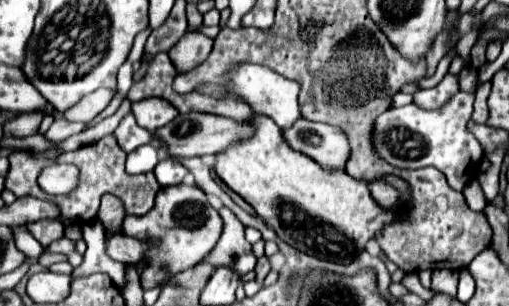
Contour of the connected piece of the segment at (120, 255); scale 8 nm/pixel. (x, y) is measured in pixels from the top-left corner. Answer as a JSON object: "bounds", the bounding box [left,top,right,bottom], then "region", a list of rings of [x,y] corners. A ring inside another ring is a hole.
{"bounds":[105,235,145,263],"region":[[[113,235],[107,243],[105,249],[109,249],[109,257],[113,261],[121,261],[121,263],[137,263],[139,261],[139,253],[145,251],[145,243],[133,239],[133,237],[123,237]]]}

